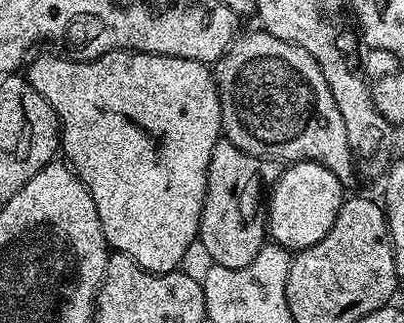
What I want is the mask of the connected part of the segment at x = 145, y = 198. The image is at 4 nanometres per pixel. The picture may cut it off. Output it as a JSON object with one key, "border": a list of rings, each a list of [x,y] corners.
{"border":[[[111,51],[97,59],[69,58],[68,60],[60,55],[40,55],[36,60],[34,59],[27,64],[26,78],[38,93],[42,93],[42,97],[46,97],[46,101],[50,101],[50,105],[60,119],[60,145],[63,158],[90,193],[94,201],[94,209],[98,209],[98,221],[102,221],[102,233],[106,237],[109,248],[113,252],[130,257],[143,271],[153,271],[155,275],[165,275],[168,271],[177,270],[183,264],[180,262],[187,257],[192,243],[194,247],[200,234],[200,214],[206,193],[210,153],[214,153],[216,140],[222,135],[220,129],[222,109],[218,101],[213,68],[207,63],[190,61],[186,57],[170,57],[141,51]]]}

